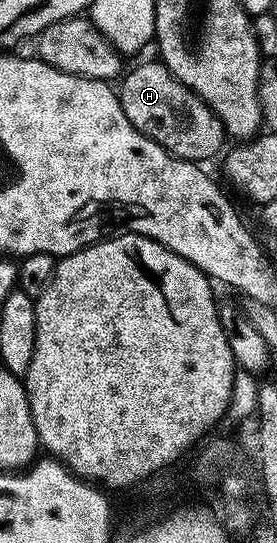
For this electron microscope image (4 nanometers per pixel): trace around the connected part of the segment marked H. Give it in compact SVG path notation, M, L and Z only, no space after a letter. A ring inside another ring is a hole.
M160 60L145 61L128 73L129 70L120 82L119 96L123 115L131 119L140 133L147 134L152 141L162 145L172 157L184 161L205 163L208 157L222 152L221 144L227 141L227 134L220 119L197 94L172 76Z

